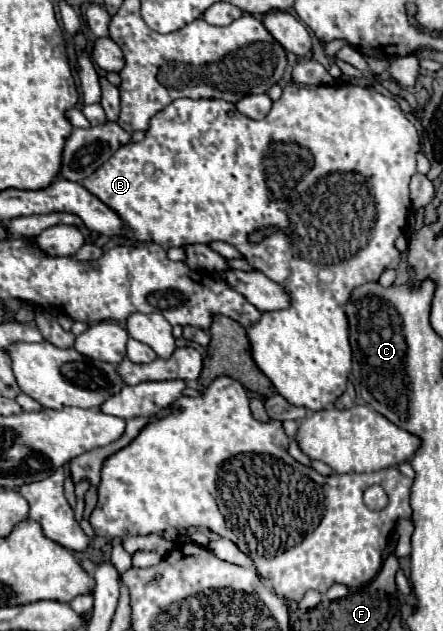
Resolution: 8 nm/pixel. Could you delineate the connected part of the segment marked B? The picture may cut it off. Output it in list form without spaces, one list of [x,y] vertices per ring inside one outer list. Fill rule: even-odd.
[[[289,83],[283,89],[279,101],[273,103],[273,109],[261,121],[253,121],[237,111],[233,103],[223,99],[175,99],[171,105],[155,113],[149,121],[149,129],[145,131],[145,139],[141,143],[125,145],[113,153],[113,157],[101,165],[91,177],[83,181],[83,185],[97,195],[105,205],[115,209],[119,217],[127,223],[131,239],[153,241],[163,249],[183,247],[189,243],[209,243],[211,239],[221,239],[225,243],[235,245],[235,249],[243,255],[243,259],[255,269],[267,275],[271,281],[283,285],[291,297],[291,305],[279,311],[265,311],[255,325],[247,327],[247,337],[251,343],[251,355],[257,367],[271,379],[275,389],[291,403],[303,405],[311,411],[325,409],[331,405],[343,391],[351,371],[351,345],[349,345],[349,329],[347,329],[347,313],[343,305],[351,297],[351,289],[379,281],[385,269],[397,269],[401,261],[401,253],[395,247],[395,239],[403,233],[407,226],[409,207],[411,205],[409,183],[415,173],[415,153],[419,151],[419,135],[415,125],[405,117],[401,107],[393,97],[385,97],[375,89],[359,87],[359,85],[297,85]],[[319,271],[331,271],[333,279],[329,283],[319,279]]]

